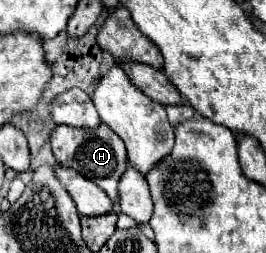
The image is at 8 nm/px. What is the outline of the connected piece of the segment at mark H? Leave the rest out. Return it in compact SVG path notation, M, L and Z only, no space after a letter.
M100 123L96 129L76 129L68 125L58 125L50 135L50 145L58 163L64 163L82 173L84 177L92 179L100 189L108 193L112 201L118 201L118 181L128 169L126 147L124 141L116 137L116 133L108 125Z

